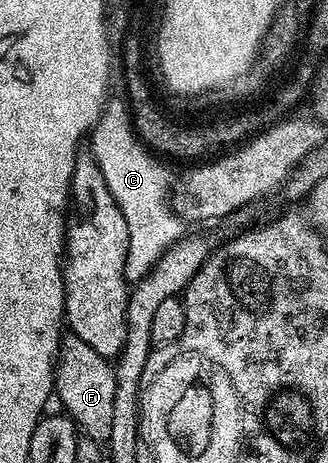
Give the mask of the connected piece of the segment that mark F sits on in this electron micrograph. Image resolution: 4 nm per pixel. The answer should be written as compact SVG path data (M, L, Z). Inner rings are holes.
M70 334L62 338L61 351L57 355L55 372L55 395L61 398L64 414L68 415L88 438L98 441L108 440L111 433L114 412L116 373L114 364L104 359L87 341Z

